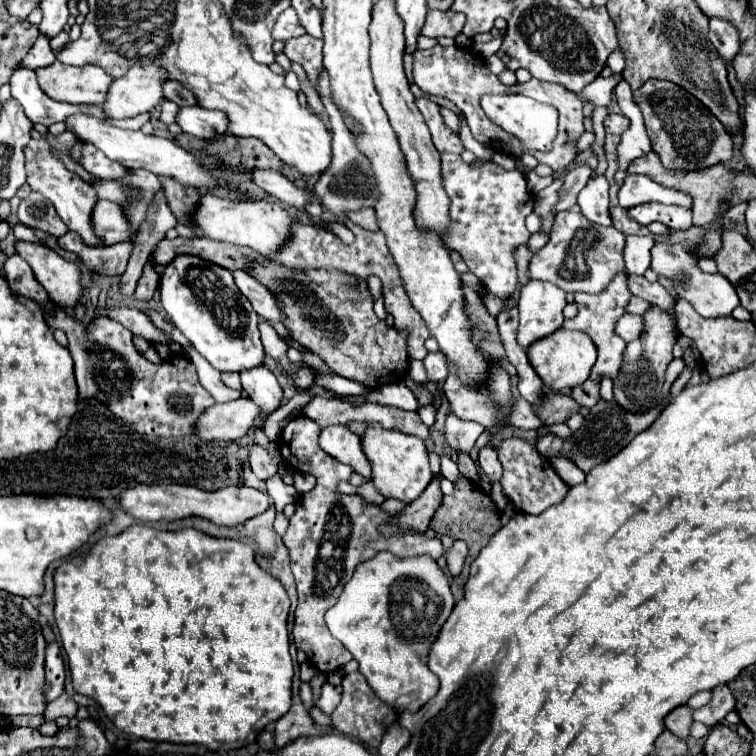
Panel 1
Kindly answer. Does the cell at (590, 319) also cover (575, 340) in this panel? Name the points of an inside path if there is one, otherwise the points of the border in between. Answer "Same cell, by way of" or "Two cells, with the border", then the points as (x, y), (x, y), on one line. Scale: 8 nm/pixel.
Two cells, with the border (562, 328), (586, 333), (593, 340), (597, 350), (596, 363), (591, 369), (589, 378), (582, 385), (571, 389)

